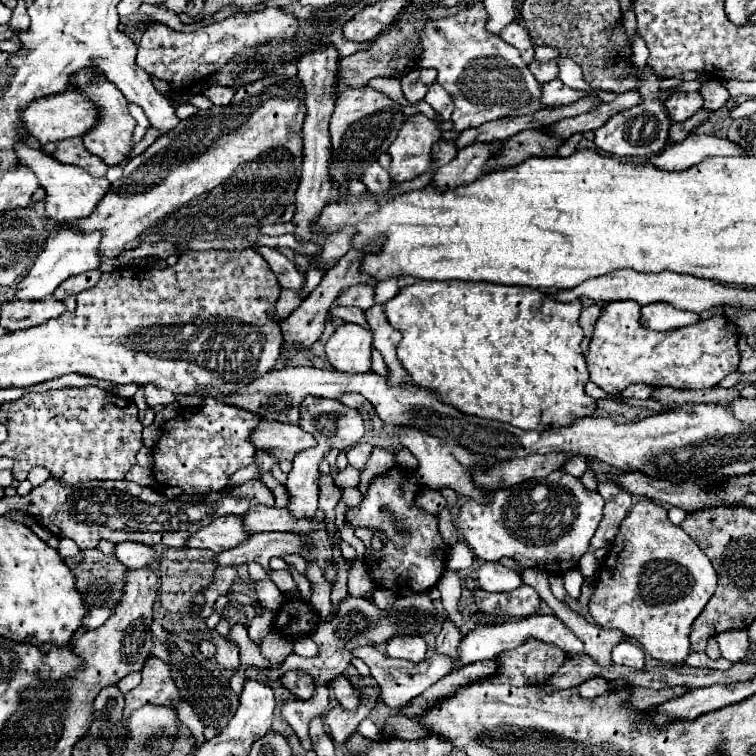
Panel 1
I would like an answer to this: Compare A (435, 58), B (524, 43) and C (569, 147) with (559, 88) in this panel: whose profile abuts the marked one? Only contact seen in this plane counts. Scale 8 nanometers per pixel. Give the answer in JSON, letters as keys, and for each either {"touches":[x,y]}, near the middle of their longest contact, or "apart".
{"A":{"touches":[539,97]},"B":"apart","C":"apart"}

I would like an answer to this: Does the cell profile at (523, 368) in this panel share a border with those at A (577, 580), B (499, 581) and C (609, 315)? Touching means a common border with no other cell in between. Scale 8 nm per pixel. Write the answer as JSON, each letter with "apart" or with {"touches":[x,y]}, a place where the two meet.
{"A":"apart","B":"apart","C":{"touches":[587,368]}}

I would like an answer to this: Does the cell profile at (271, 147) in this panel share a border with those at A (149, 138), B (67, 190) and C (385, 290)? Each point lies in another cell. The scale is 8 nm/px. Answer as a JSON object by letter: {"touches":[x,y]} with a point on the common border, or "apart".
{"A":{"touches":[146,149]},"B":{"touches":[94,209]},"C":"apart"}

